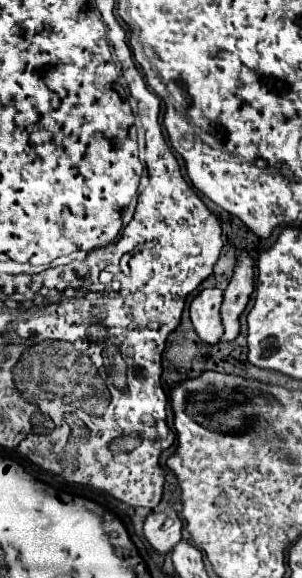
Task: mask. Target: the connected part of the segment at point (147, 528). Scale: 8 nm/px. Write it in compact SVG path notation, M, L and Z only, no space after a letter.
M176 511L150 513L144 523L144 537L156 553L170 553L182 539L182 521Z

